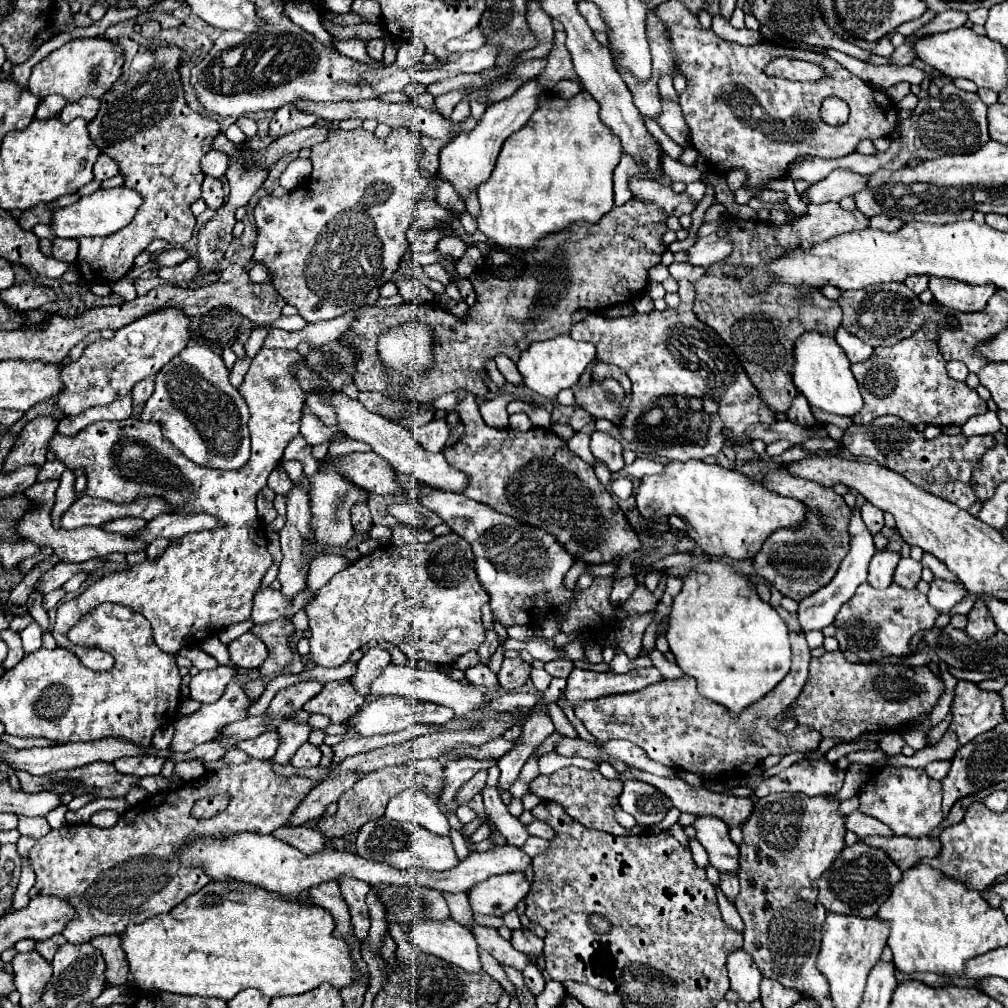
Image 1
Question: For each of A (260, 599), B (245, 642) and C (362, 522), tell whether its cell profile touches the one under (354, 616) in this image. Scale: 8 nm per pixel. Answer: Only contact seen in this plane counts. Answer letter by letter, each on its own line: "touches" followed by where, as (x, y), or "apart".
A: touches (308, 600)
B: apart
C: apart

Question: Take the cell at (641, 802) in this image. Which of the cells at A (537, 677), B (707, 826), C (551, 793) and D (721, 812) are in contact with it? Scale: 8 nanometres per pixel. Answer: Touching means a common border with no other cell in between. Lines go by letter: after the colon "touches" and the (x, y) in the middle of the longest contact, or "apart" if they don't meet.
A: apart
B: apart
C: touches (620, 793)
D: touches (651, 785)

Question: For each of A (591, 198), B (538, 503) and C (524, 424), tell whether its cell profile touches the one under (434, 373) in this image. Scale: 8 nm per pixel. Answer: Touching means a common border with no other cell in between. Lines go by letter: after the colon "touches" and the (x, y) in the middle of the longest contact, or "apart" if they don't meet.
A: touches (567, 228)
B: touches (441, 395)
C: apart

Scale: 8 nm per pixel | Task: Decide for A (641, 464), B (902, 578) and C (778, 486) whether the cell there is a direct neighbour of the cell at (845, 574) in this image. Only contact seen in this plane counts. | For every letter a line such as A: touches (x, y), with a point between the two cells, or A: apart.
A: apart
B: apart
C: touches (841, 560)

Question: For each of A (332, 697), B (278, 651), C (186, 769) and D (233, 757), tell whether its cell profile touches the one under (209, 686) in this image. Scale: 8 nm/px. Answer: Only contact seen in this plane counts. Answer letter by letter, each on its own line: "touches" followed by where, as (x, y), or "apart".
A: apart
B: apart
C: apart
D: apart

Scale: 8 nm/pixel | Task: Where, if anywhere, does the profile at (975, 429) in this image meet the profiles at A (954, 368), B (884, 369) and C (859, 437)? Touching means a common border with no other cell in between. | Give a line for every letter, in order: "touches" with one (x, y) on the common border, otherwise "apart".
A: apart
B: touches (974, 415)
C: touches (975, 435)

